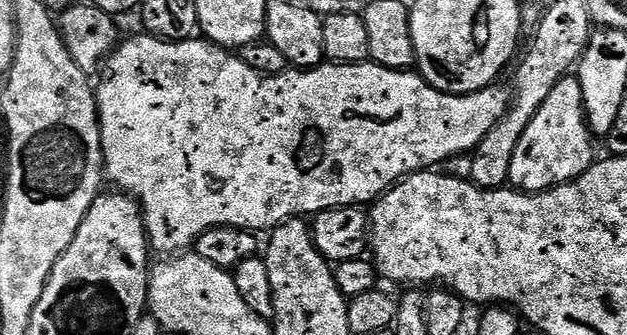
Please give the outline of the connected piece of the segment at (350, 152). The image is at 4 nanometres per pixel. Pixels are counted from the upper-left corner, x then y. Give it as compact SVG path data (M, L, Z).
M143 34L144 36L132 36L129 40L121 39L117 43L111 56L106 61L106 67L103 69L105 80L95 85L94 91L96 94L96 109L100 115L100 141L102 142L102 154L104 155L104 174L107 183L113 189L119 190L125 194L131 194L138 201L141 212L144 213L144 228L148 231L148 243L151 251L164 252L160 254L180 254L185 250L191 249L195 245L196 240L205 232L207 228L246 228L250 232L257 234L263 233L262 230L271 230L285 224L287 220L303 217L305 214L315 214L318 212L328 212L332 208L355 208L357 206L368 206L373 202L381 199L385 192L390 192L392 188L399 184L406 176L411 176L414 172L422 172L425 170L435 169L440 166L444 160L452 156L470 154L478 146L478 142L482 142L482 138L486 138L486 134L490 134L490 130L499 120L506 114L510 103L510 92L501 86L493 86L483 88L477 92L471 92L465 96L451 96L445 92L439 92L430 87L424 80L423 76L412 70L399 72L393 68L387 68L381 64L373 64L365 62L362 64L334 64L325 62L318 65L317 68L305 68L303 70L289 70L278 74L277 76L260 76L258 70L250 70L250 66L246 66L246 62L242 62L239 55L235 51L227 48L219 48L211 40L203 38L193 38L191 40L161 40L159 36L151 34Z

